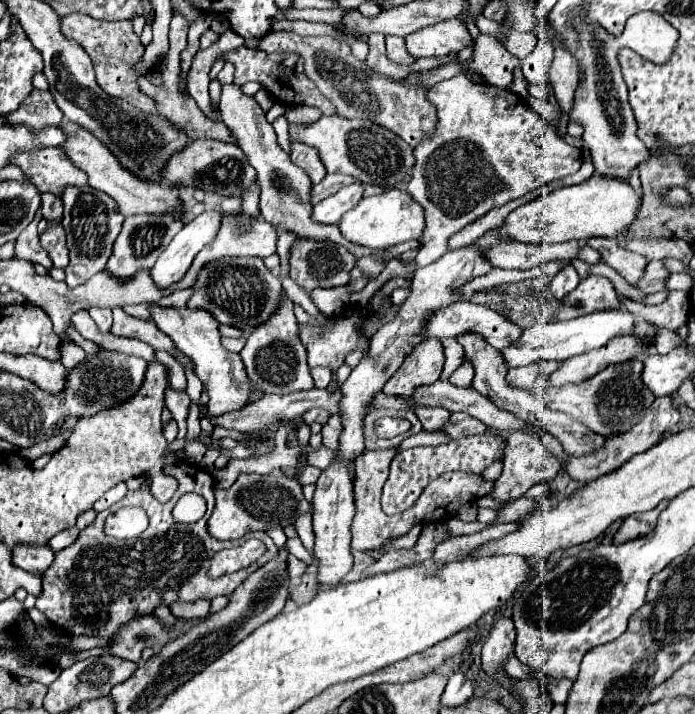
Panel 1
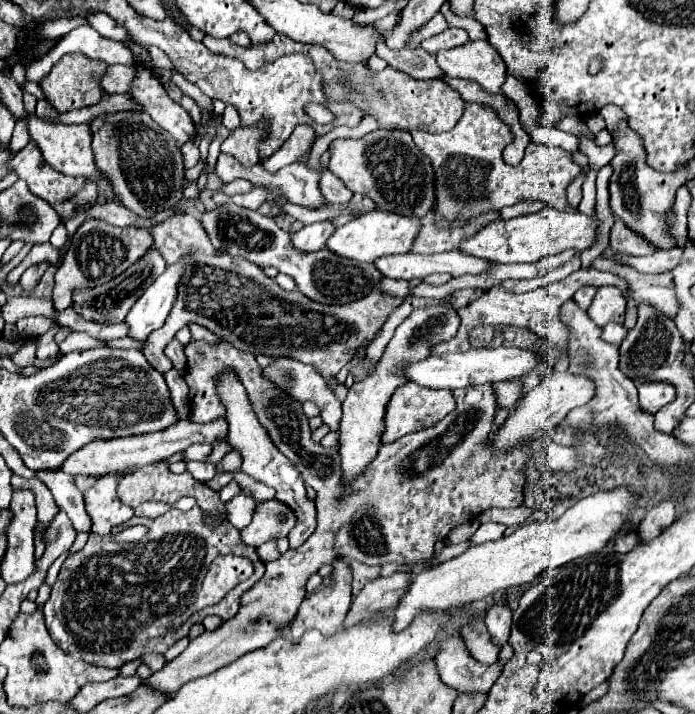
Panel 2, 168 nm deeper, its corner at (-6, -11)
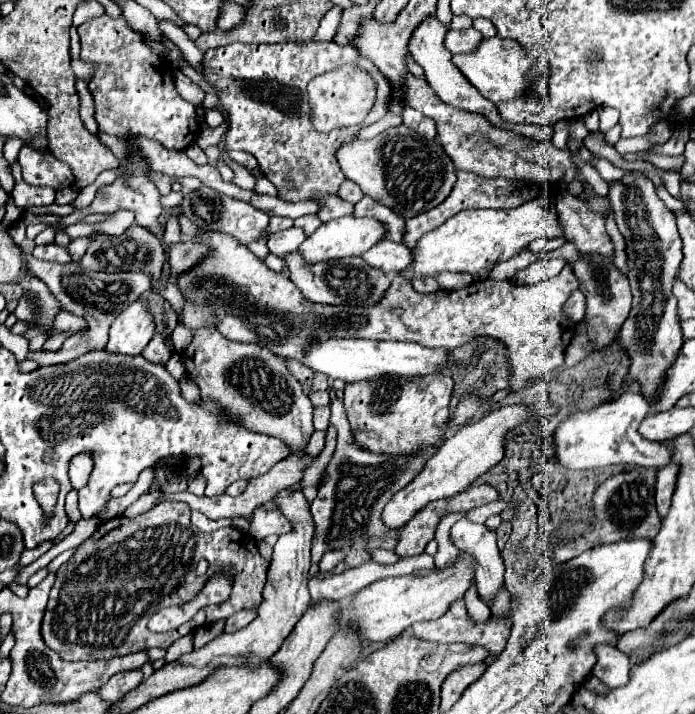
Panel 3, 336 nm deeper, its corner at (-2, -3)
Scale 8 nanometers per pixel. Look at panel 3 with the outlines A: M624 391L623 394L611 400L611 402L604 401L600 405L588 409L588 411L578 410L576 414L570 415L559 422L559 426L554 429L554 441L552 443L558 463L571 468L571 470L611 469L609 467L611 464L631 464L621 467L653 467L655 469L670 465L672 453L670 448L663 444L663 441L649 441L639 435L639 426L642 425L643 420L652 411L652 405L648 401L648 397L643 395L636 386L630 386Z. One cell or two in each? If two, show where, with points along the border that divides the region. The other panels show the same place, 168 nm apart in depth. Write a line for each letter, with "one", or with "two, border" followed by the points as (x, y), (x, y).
A: one

